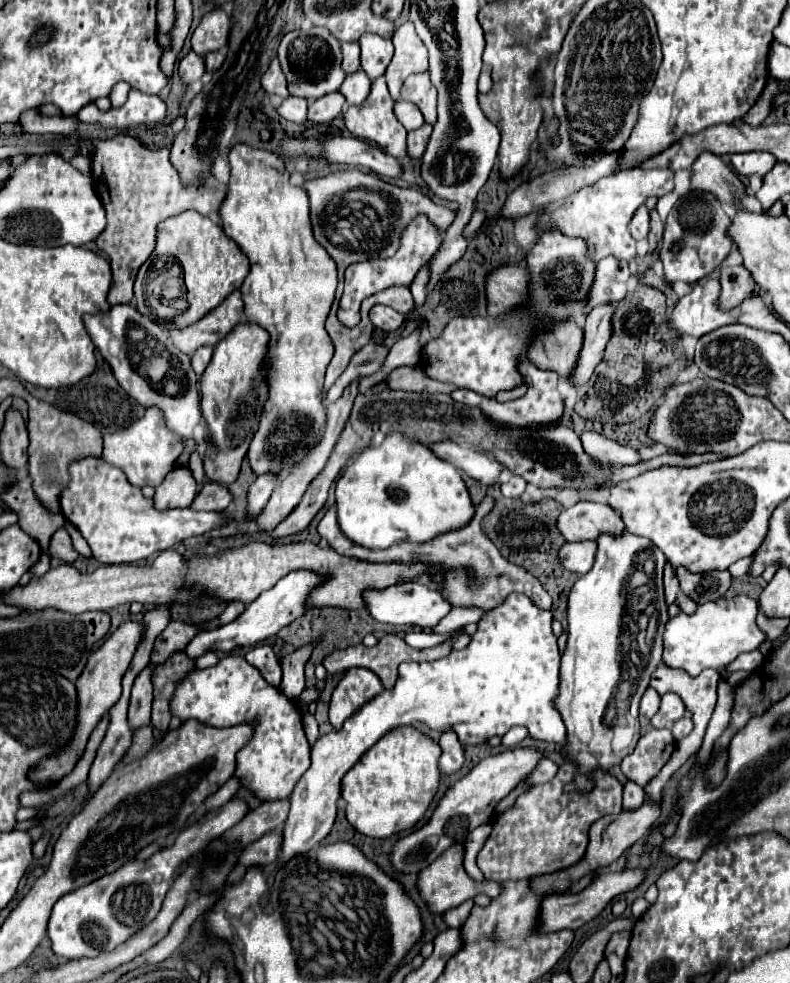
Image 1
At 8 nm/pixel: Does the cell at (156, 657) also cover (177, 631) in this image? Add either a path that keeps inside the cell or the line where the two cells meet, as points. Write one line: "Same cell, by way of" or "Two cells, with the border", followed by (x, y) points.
Same cell, by way of (170, 646)

